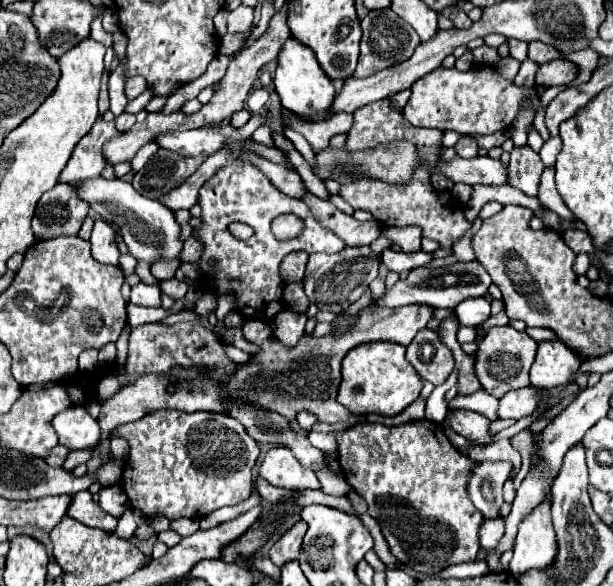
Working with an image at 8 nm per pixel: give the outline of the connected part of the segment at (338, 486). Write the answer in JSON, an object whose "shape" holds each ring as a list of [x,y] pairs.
{"shape":[[[318,469],[315,473],[322,484],[321,490],[328,495],[340,497],[347,495],[351,489],[344,476],[333,475],[326,469]]]}

